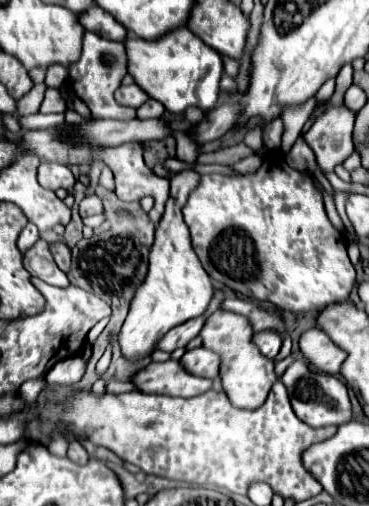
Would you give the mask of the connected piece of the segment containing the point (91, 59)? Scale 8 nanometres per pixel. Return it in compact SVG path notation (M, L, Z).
M85 32L83 36L83 54L79 58L79 62L75 62L69 68L69 82L75 90L75 94L87 102L91 114L95 118L117 118L117 120L125 120L125 118L135 118L135 110L133 108L125 108L119 106L113 98L113 92L119 88L123 76L127 74L125 68L125 46L123 42L115 42L115 40L107 40L97 36L95 32Z

